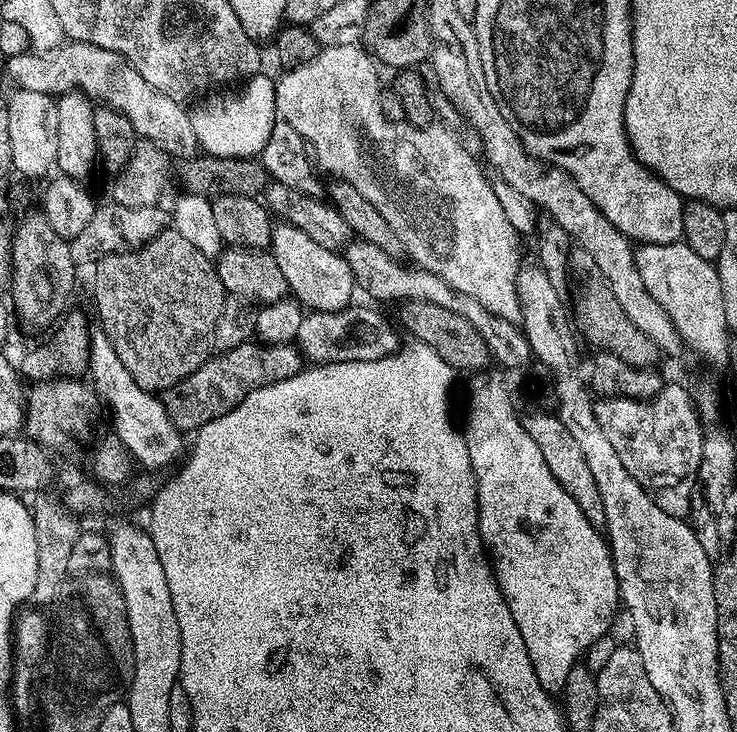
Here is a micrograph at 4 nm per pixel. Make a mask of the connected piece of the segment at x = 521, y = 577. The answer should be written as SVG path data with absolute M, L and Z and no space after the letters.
M481 370L471 377L472 385L468 388L468 413L464 416L462 431L464 441L470 450L470 462L474 466L476 475L476 493L478 494L478 518L480 519L480 538L484 541L485 549L492 561L496 573L496 581L500 593L504 596L506 606L510 606L510 614L514 614L514 622L518 622L518 631L522 634L522 642L526 642L526 654L530 654L530 662L534 666L534 674L538 674L538 682L550 694L563 693L564 683L572 668L577 667L578 661L585 655L592 643L613 631L612 623L616 620L616 611L621 611L620 583L614 570L612 550L608 547L607 539L602 535L601 529L586 518L582 510L578 510L578 502L566 494L566 490L550 474L550 466L546 466L546 458L542 458L542 450L534 443L534 438L526 434L521 413L516 413L512 405L512 396L504 385L504 380L499 376L499 371Z

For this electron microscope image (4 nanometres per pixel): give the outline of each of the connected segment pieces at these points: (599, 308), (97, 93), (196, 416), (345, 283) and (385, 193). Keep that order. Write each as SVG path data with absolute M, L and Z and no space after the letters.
M573 247L569 258L568 270L570 273L570 312L574 317L574 328L581 337L584 336L593 344L593 349L609 352L622 362L628 362L630 366L639 368L655 369L656 359L661 359L662 353L630 318L626 318L622 306L618 306L617 299L610 291L610 286L606 278L602 278L602 270L598 270L598 262L594 262L591 254L586 254L586 250Z
M68 40L45 52L29 50L17 56L7 57L6 64L13 78L17 80L15 83L28 90L38 90L38 94L46 94L53 98L59 98L64 92L84 92L93 102L118 110L126 118L130 118L130 126L134 126L140 140L154 142L154 146L161 148L170 158L176 159L177 156L177 161L183 162L197 155L198 145L189 109L184 109L185 105L181 101L154 90L154 86L150 86L150 82L146 82L146 78L138 74L132 63L117 52L102 50L88 42Z
M249 342L234 346L234 350L213 355L182 382L164 389L164 409L181 433L192 434L206 426L206 422L214 422L214 418L222 418L230 410L234 410L254 390L270 386L274 382L282 382L286 378L294 378L305 367L306 361L295 343Z
M280 222L273 227L270 255L282 269L288 291L305 309L313 312L340 312L353 303L352 292L357 291L356 279L340 252L318 246L310 234L302 234L294 226Z
M351 44L350 46L321 48L319 54L314 58L310 58L310 62L289 67L285 71L288 73L280 80L278 78L275 81L276 111L279 119L285 124L294 126L294 130L298 130L298 134L302 134L302 138L305 144L308 145L315 163L321 169L323 169L322 167L329 167L328 172L332 175L332 178L350 182L350 186L354 186L359 193L364 195L377 208L378 214L382 214L382 218L386 218L386 223L390 226L390 230L394 230L394 234L398 234L398 242L402 242L405 253L409 257L412 255L416 259L413 261L419 267L424 268L428 272L438 274L438 278L442 278L442 282L446 282L451 288L470 298L474 298L486 310L490 310L490 314L494 314L498 318L509 322L519 321L520 299L516 293L516 276L520 273L522 267L519 252L519 242L521 243L521 241L518 239L514 226L510 224L510 218L506 218L506 210L502 210L502 202L498 202L498 196L494 194L490 180L484 177L485 169L483 167L480 169L476 165L476 160L468 153L467 146L450 129L443 128L439 122L433 122L426 128L416 128L407 122L395 124L387 120L382 114L382 106L380 105L382 85L380 85L379 78L376 77L375 68L378 68L377 61L363 47Z

